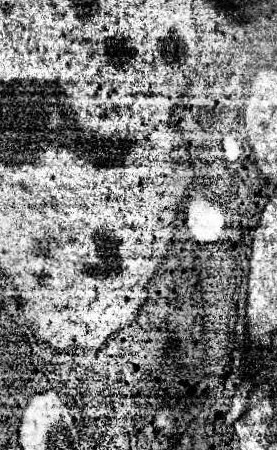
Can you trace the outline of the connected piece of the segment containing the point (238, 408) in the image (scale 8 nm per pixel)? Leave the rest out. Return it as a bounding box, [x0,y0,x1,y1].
[226,382,248,427]

